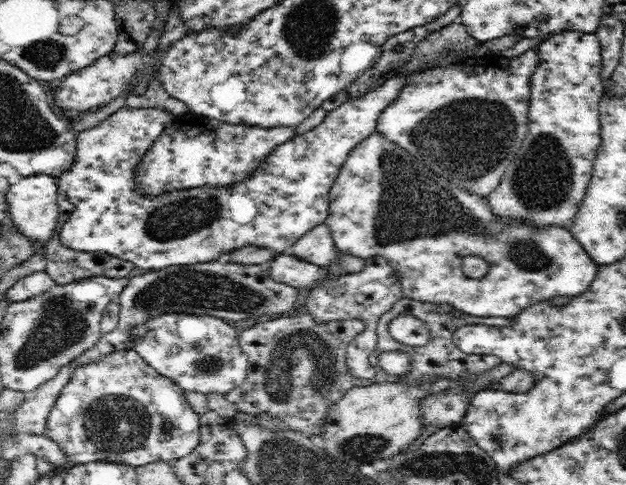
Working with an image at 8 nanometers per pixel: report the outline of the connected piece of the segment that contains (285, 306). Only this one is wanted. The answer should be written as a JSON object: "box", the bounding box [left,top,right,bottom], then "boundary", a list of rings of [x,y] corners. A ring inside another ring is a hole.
{"box":[74,259,298,368],"boundary":[[[224,259],[208,261],[206,263],[196,263],[194,265],[184,265],[166,267],[158,271],[150,271],[138,277],[132,277],[124,286],[124,291],[120,293],[118,303],[120,303],[119,322],[114,331],[107,334],[101,334],[100,339],[92,346],[79,355],[74,360],[74,368],[80,368],[101,361],[102,357],[122,351],[122,349],[131,350],[134,347],[136,339],[136,329],[144,325],[150,319],[156,319],[158,315],[166,313],[178,313],[189,315],[211,315],[220,319],[232,319],[232,321],[241,322],[244,320],[263,320],[275,313],[284,313],[292,308],[298,298],[298,289],[291,287],[284,282],[277,282],[270,276],[270,265],[243,265],[242,263],[230,263]]]}

